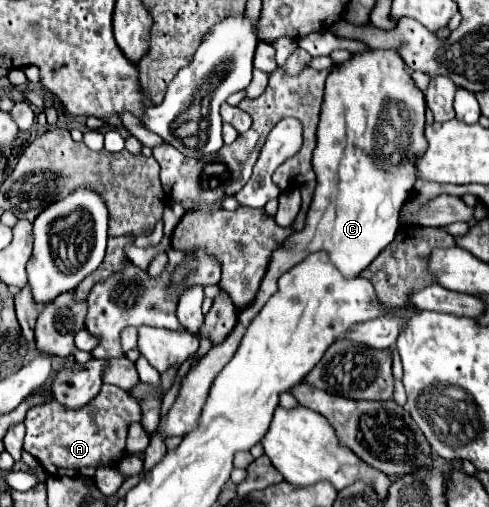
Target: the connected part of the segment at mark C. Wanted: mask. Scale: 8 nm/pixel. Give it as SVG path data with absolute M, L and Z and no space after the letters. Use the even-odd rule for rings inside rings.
M367 48L365 52L353 52L347 62L335 64L331 68L331 74L327 76L325 100L323 100L321 120L319 120L319 130L317 130L317 146L313 150L313 170L317 174L317 188L315 188L315 196L305 218L305 226L301 232L293 232L293 236L289 236L271 254L267 272L261 280L255 300L245 310L239 312L237 324L229 332L229 336L221 344L211 348L181 380L181 388L175 398L175 404L171 406L167 416L161 418L159 428L157 428L163 434L163 440L171 436L183 438L191 430L197 428L199 416L201 416L201 410L203 410L203 404L207 400L213 380L223 370L223 366L233 358L247 326L251 324L251 318L259 314L259 310L277 290L277 280L281 274L285 274L291 266L303 262L313 252L327 252L333 264L337 266L337 270L345 278L351 280L351 278L357 278L387 244L391 244L391 240L395 238L401 226L399 224L401 206L407 202L407 196L411 194L411 188L415 182L415 156L427 148L423 128L425 128L425 96L415 84L415 80L411 78L409 68L403 64L399 50Z

